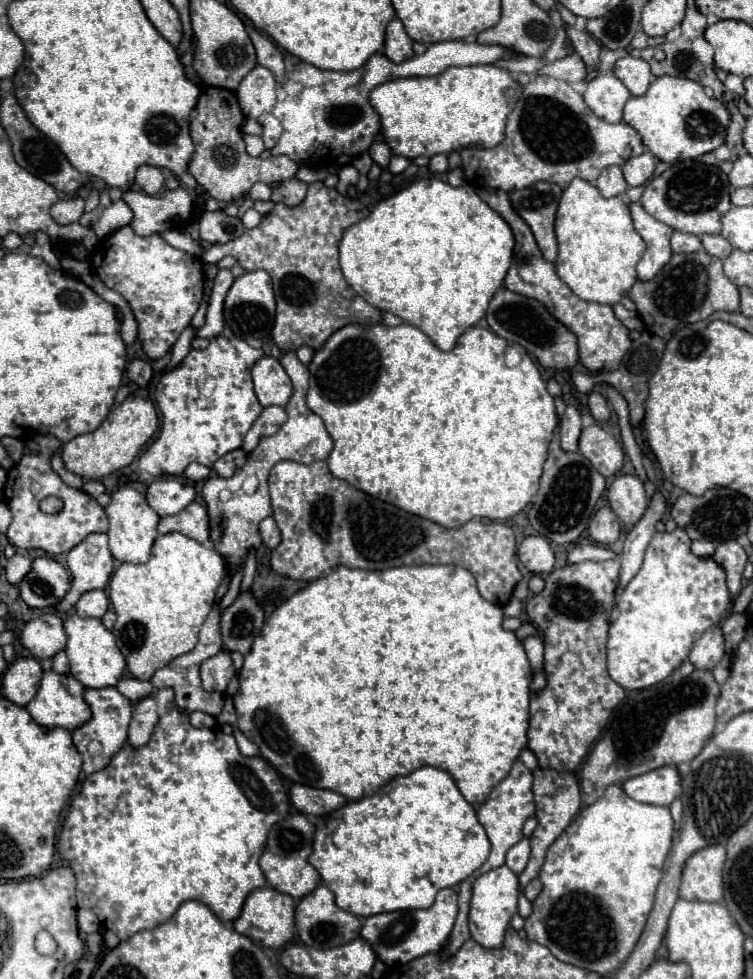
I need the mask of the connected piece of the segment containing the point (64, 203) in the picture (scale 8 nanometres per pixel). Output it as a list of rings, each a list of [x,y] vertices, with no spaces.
[[[65,197],[65,199],[59,199],[51,207],[51,217],[59,225],[67,225],[67,223],[79,221],[83,211],[85,211],[85,199],[83,197]]]

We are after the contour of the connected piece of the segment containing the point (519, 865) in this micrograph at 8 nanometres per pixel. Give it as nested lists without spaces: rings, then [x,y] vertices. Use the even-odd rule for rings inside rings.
[[[523,839],[523,841],[519,841],[517,845],[513,845],[513,847],[509,849],[507,859],[505,859],[505,865],[507,865],[513,873],[521,875],[523,869],[525,869],[525,865],[527,865],[527,861],[529,861],[529,853],[531,853],[531,849],[529,849],[529,839]]]

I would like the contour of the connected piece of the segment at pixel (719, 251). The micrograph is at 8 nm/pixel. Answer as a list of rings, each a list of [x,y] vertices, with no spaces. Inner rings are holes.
[[[701,235],[701,243],[703,243],[705,251],[713,257],[725,259],[731,253],[731,245],[723,235]]]

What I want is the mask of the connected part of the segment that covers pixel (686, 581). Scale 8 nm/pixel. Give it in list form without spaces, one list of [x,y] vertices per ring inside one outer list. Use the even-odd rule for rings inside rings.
[[[685,529],[655,533],[643,567],[629,581],[625,591],[617,595],[617,611],[611,619],[609,639],[607,639],[607,671],[615,683],[623,689],[645,689],[661,683],[673,669],[677,669],[689,655],[693,643],[713,625],[717,625],[723,615],[731,609],[731,597],[725,585],[725,569],[713,557],[697,557],[691,553],[691,539]]]

